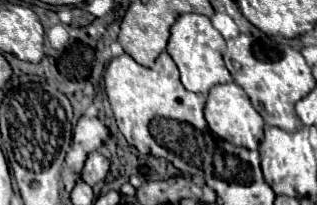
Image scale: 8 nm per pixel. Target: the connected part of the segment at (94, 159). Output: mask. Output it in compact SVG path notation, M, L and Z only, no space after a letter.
M93 152L93 154L89 154L89 158L85 162L81 178L89 186L95 186L97 182L103 182L107 178L109 170L111 170L111 160L99 152Z

